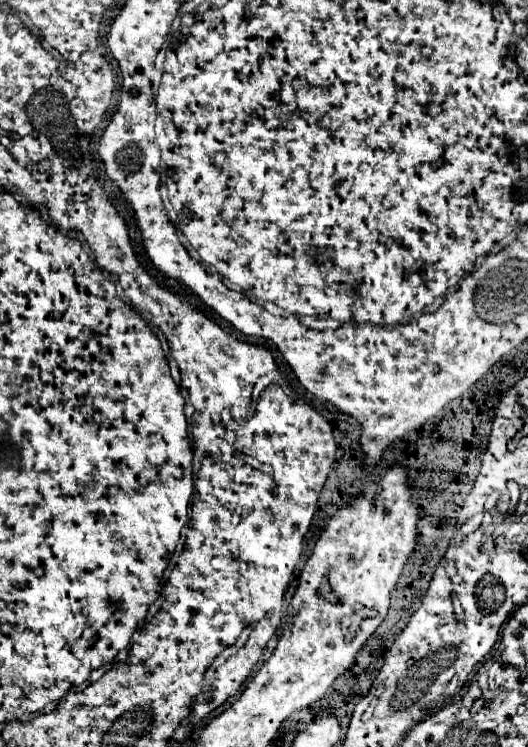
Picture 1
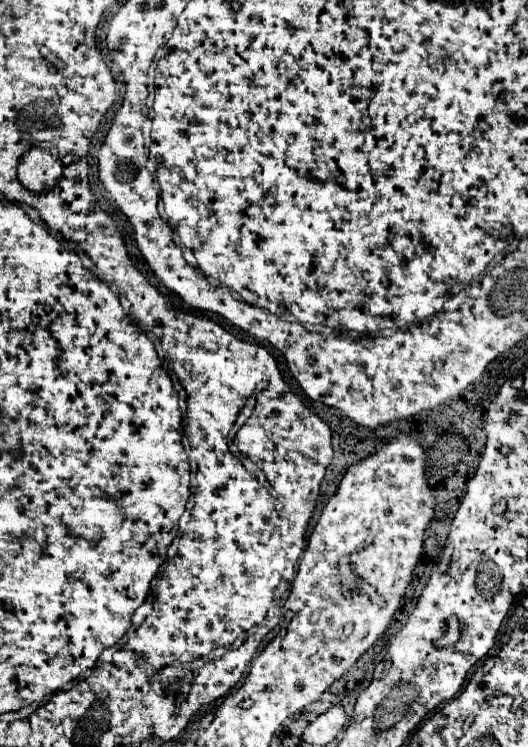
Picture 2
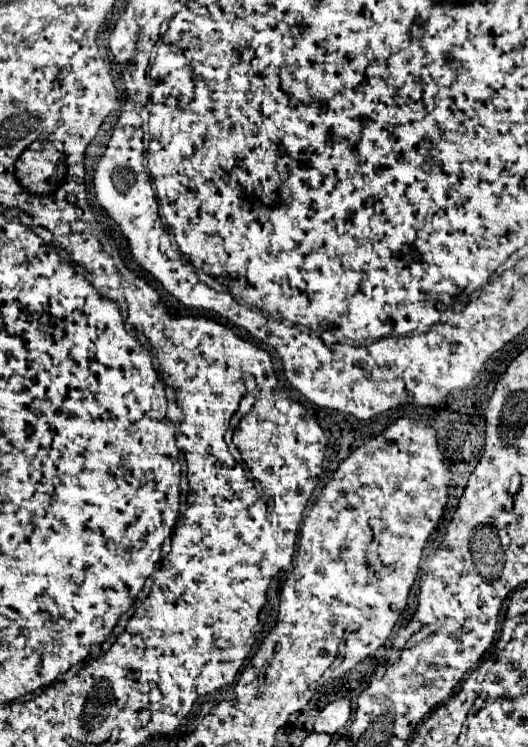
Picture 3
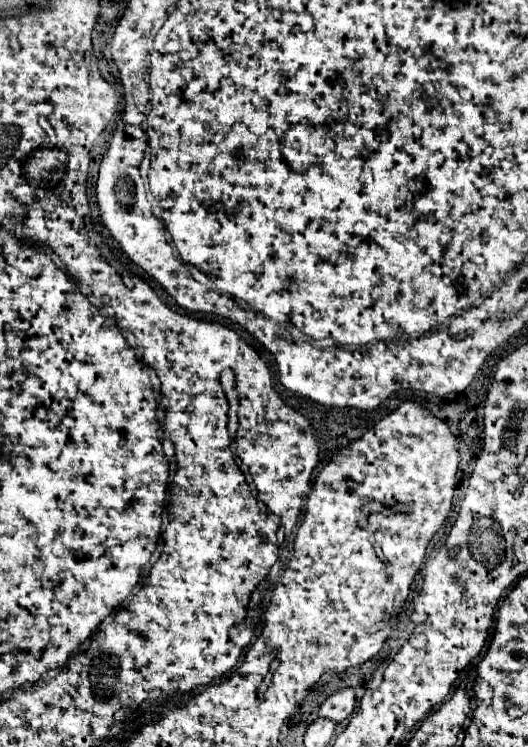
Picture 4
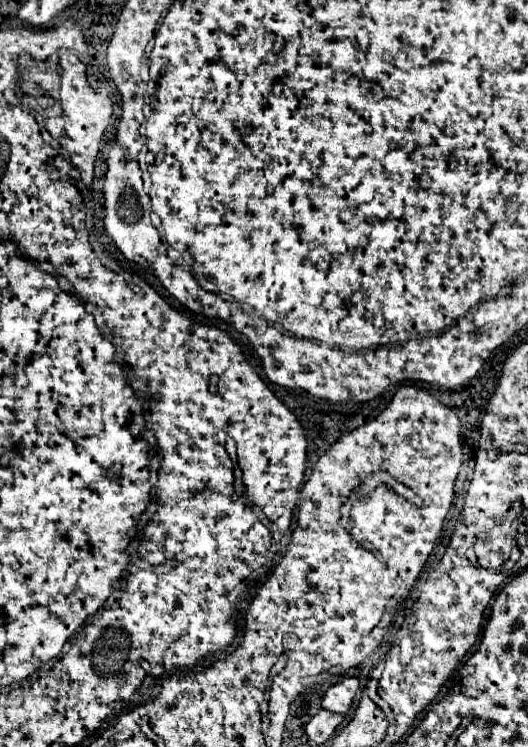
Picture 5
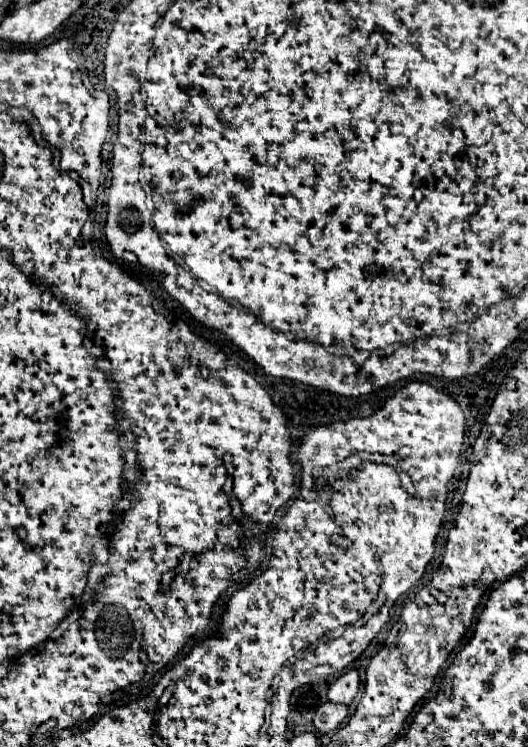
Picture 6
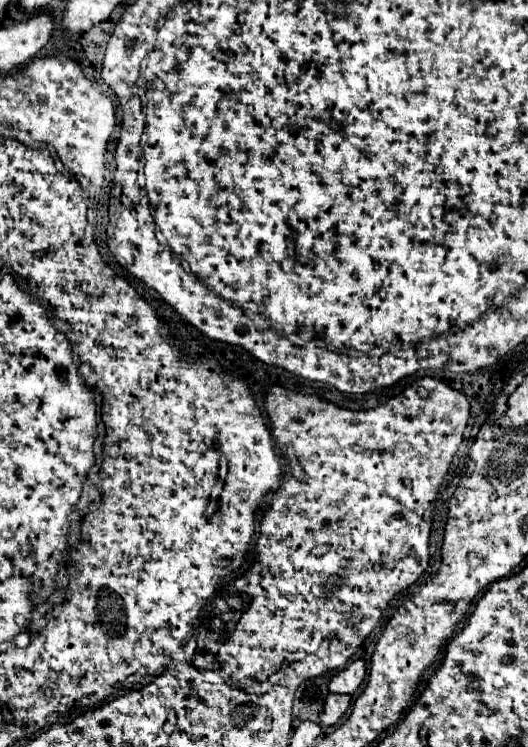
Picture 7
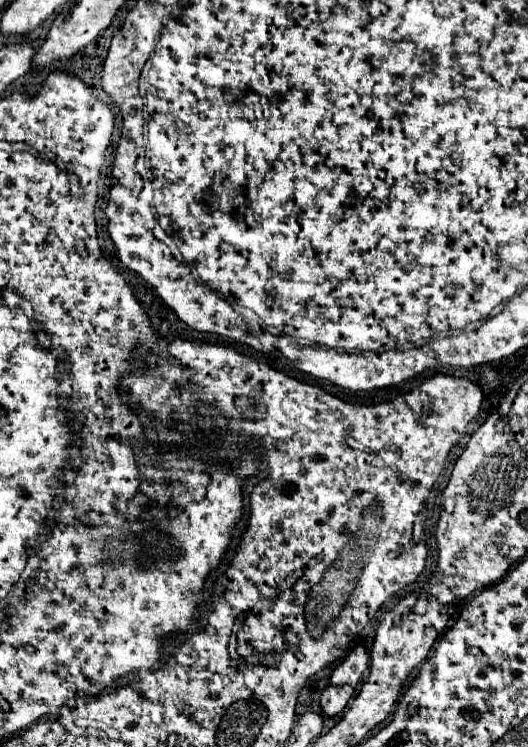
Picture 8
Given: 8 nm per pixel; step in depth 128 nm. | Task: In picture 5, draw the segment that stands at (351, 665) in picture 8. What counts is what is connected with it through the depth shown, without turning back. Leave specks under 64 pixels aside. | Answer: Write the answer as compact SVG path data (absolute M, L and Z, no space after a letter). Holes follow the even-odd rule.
M342 678L338 684L328 688L328 692L322 698L322 708L346 714L352 706L356 690L358 690L358 678Z

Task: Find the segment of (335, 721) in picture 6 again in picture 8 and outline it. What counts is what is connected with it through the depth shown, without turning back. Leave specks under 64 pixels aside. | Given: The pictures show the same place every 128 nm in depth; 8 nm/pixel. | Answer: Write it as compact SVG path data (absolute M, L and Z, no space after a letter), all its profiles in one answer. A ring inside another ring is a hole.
M332 684L326 686L322 696L320 696L320 706L322 706L324 714L338 716L346 708L352 694L354 694L352 686L332 686Z

